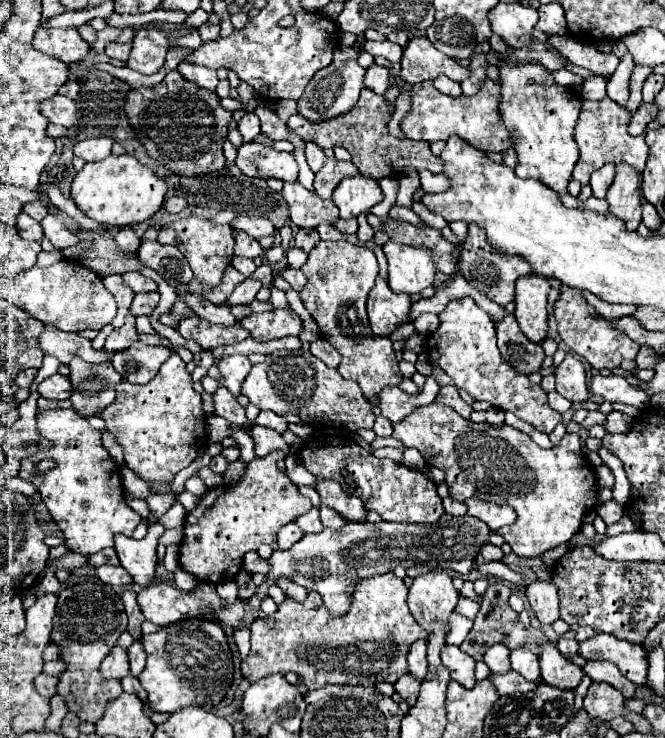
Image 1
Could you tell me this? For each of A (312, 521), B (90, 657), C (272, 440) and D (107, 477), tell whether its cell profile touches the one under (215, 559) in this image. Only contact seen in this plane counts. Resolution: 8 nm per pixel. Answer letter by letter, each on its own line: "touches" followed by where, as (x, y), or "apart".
A: touches (303, 513)
B: apart
C: touches (270, 452)
D: apart

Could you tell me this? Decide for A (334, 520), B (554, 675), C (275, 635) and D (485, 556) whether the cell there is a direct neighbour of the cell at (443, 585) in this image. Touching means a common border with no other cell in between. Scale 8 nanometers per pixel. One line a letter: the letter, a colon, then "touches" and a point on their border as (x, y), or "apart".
A: apart
B: apart
C: touches (413, 617)
D: apart

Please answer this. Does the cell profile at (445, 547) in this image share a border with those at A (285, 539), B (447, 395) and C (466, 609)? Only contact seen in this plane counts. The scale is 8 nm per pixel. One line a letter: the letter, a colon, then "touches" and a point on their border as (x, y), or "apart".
A: touches (293, 545)
B: apart
C: apart

